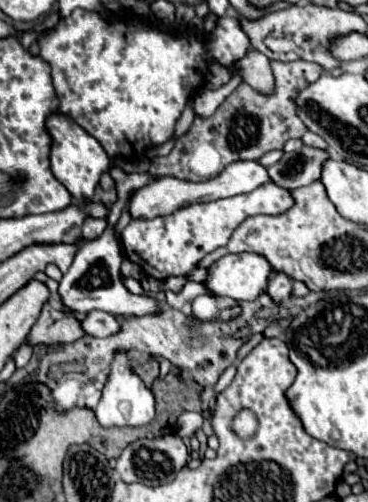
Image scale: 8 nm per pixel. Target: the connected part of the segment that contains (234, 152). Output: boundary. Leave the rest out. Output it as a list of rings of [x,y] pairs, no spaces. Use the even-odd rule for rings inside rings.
[[[303,59],[297,61],[271,61],[271,71],[275,77],[275,91],[271,95],[259,93],[247,83],[239,83],[237,89],[217,107],[211,117],[195,117],[191,129],[175,141],[167,159],[155,161],[149,167],[153,179],[177,177],[185,181],[207,181],[219,175],[229,163],[243,159],[259,159],[273,149],[283,149],[283,145],[293,137],[303,137],[307,125],[297,115],[299,93],[315,83],[321,75],[341,75],[343,69],[323,69],[317,63]]]

